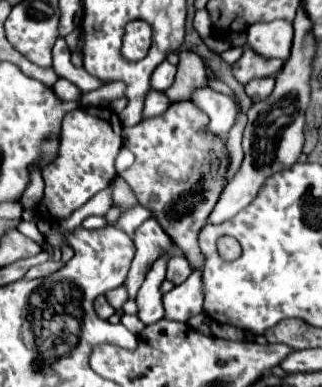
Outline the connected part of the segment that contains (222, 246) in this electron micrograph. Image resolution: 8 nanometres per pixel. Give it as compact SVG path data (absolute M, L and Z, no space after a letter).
M221 237L217 243L217 248L218 252L223 255L223 259L226 261L235 260L241 255L241 246L233 237Z

